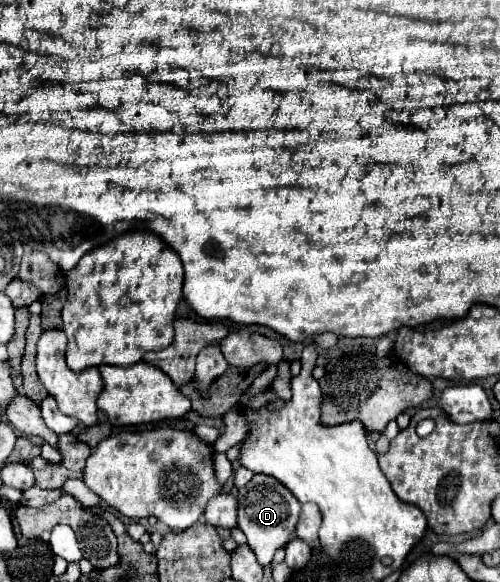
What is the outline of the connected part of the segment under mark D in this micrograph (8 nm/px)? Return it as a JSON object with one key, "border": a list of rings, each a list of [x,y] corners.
{"border":[[[254,474],[248,486],[238,492],[238,528],[246,534],[248,546],[262,566],[268,566],[274,558],[274,552],[294,538],[294,526],[298,522],[300,506],[302,504],[290,494],[284,484],[264,474]]]}

